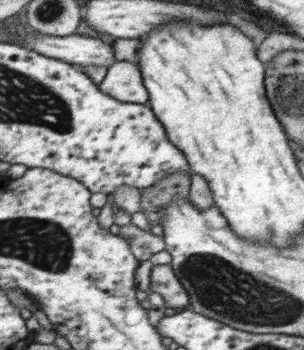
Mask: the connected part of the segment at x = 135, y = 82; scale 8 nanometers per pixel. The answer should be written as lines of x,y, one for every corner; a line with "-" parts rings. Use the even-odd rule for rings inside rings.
115,61
106,71
103,81
98,84
106,94
122,102
146,104
148,91
143,85
139,62

